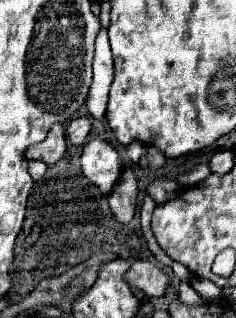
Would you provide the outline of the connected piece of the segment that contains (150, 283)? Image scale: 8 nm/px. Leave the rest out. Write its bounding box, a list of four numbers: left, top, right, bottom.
[126,259,168,297]

